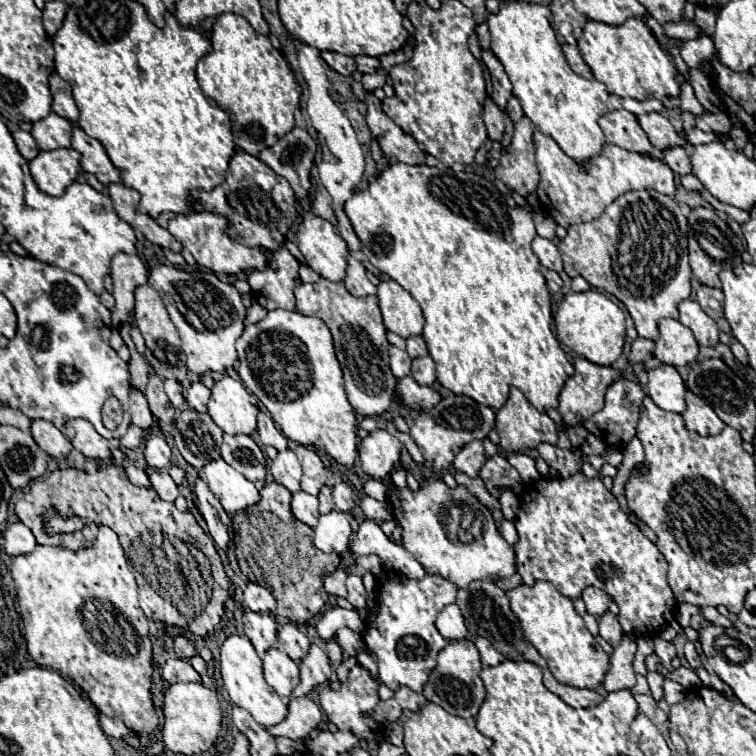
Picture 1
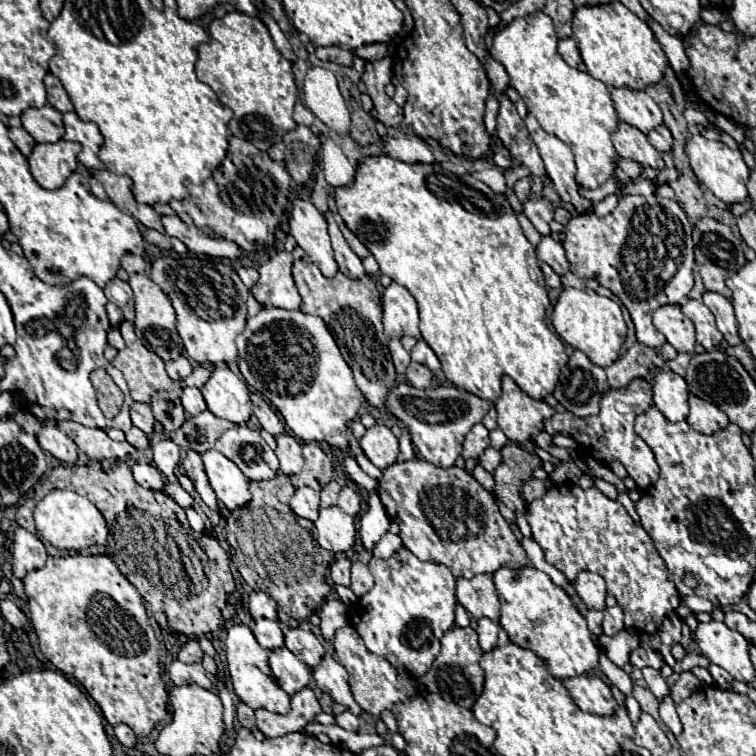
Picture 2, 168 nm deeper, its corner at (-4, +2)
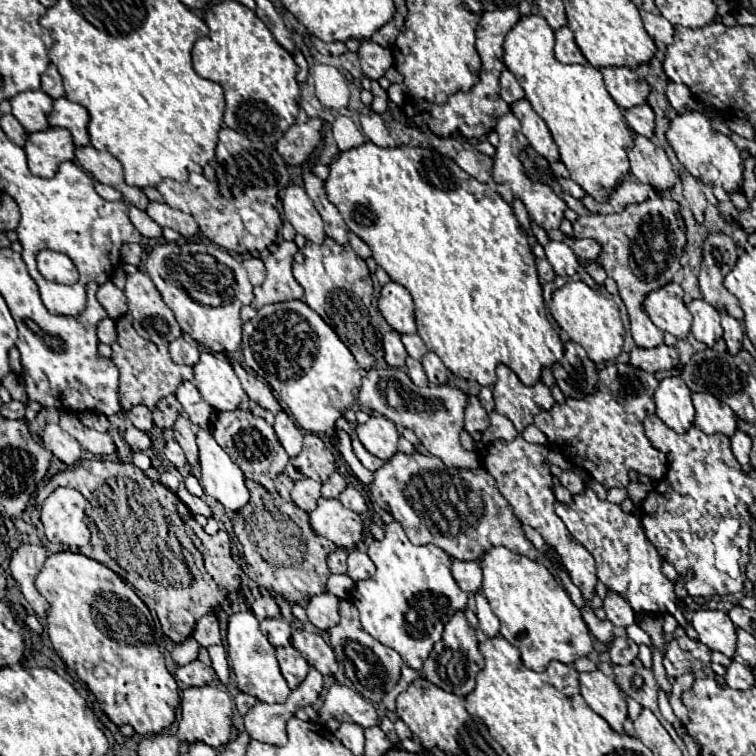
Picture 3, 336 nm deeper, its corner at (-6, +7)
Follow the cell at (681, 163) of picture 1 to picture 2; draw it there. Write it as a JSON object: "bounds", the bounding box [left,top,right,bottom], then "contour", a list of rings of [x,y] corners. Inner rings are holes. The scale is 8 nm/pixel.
{"bounds":[646,126,672,152],"contour":[[[658,126],[656,130],[650,130],[646,134],[648,142],[652,142],[652,146],[658,150],[658,152],[670,152],[672,148],[672,134],[666,126]]]}

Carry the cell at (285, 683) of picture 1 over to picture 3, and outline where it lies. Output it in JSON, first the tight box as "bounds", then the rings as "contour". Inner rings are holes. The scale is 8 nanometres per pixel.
{"bounds":[276,645,308,689],"contour":[[[286,645],[286,647],[278,647],[276,649],[276,659],[280,663],[280,671],[288,683],[290,689],[296,689],[304,677],[308,675],[308,663],[306,659],[302,657],[300,651],[296,651],[292,645]]]}

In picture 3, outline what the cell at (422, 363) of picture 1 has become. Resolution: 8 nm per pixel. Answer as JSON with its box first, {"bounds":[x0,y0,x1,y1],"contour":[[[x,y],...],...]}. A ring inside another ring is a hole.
{"bounds":[406,357,428,387],"contour":[[[408,357],[408,359],[406,359],[406,369],[408,369],[410,379],[412,379],[418,387],[428,385],[428,377],[426,377],[426,373],[424,373],[424,369],[422,369],[422,363],[420,363],[420,361],[416,361],[416,359]]]}

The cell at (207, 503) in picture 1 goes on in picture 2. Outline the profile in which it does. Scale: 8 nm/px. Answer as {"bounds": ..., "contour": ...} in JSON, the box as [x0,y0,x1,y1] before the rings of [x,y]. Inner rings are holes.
{"bounds":[182,450,218,508],"contour":[[[186,450],[184,456],[182,456],[182,464],[184,464],[186,476],[194,482],[194,486],[196,486],[198,494],[202,496],[204,504],[210,506],[210,508],[218,508],[218,500],[214,496],[214,490],[210,488],[210,482],[204,474],[204,464],[202,464],[200,454],[196,454],[194,450]]]}

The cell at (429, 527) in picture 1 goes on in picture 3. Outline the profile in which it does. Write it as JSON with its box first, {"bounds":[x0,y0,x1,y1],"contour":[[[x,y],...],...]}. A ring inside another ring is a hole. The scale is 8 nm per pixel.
{"bounds":[370,453,536,561],"contour":[[[396,453],[390,461],[384,463],[382,469],[378,469],[374,483],[370,485],[370,493],[374,501],[388,511],[406,531],[410,543],[414,545],[426,545],[432,543],[446,551],[452,559],[458,561],[480,561],[486,551],[492,547],[506,547],[518,555],[524,555],[528,559],[536,559],[536,547],[524,537],[518,519],[514,517],[508,501],[500,495],[496,481],[492,475],[486,473],[486,469],[456,469],[456,467],[446,467],[438,457],[422,455],[422,453]]]}

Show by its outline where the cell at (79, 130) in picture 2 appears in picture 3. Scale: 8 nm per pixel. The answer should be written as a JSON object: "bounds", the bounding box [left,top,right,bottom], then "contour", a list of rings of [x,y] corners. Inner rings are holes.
{"bounds":[48,97,90,147],"contour":[[[66,97],[54,101],[54,109],[48,115],[48,123],[52,127],[64,127],[72,133],[74,145],[76,147],[86,147],[90,145],[90,135],[88,135],[88,123],[90,123],[90,113],[78,105],[68,101]]]}

